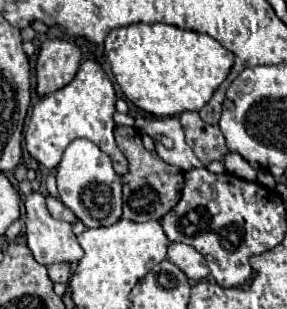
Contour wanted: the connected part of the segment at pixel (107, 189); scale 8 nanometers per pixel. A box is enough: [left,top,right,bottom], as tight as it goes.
[57,138,121,228]

